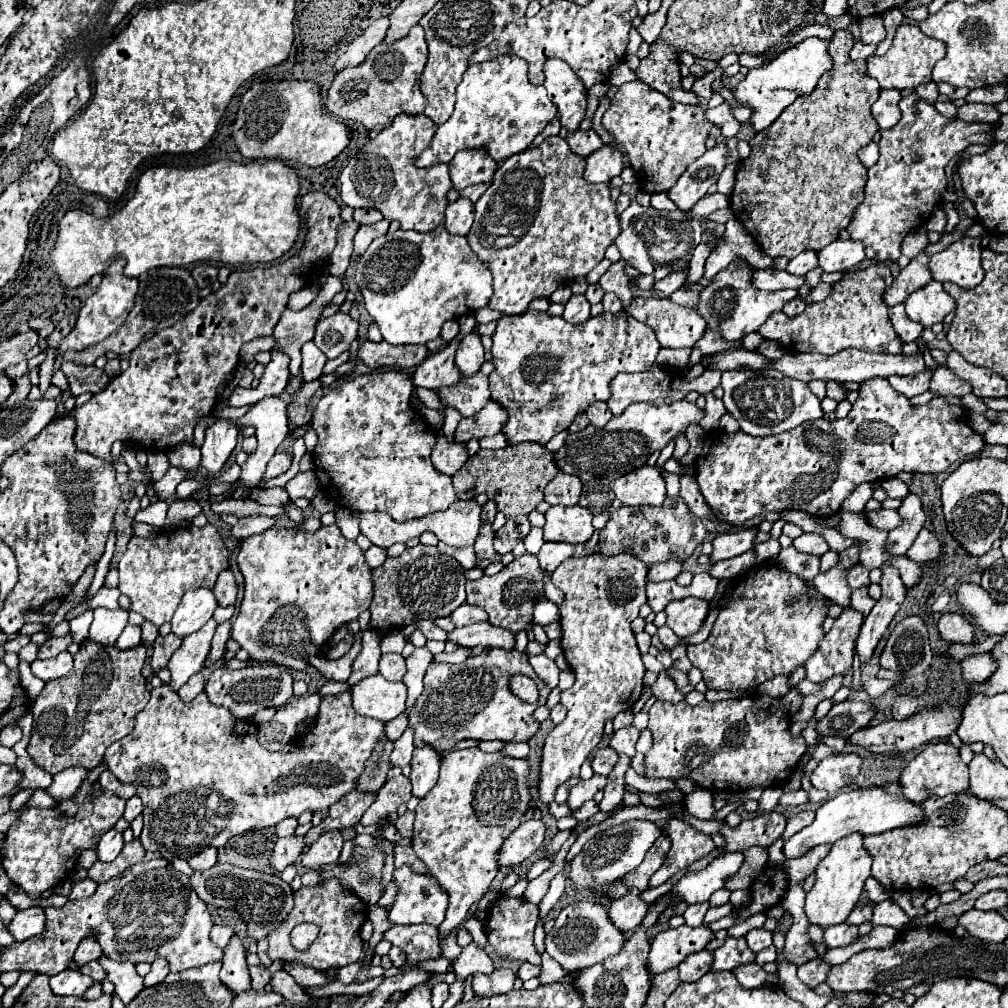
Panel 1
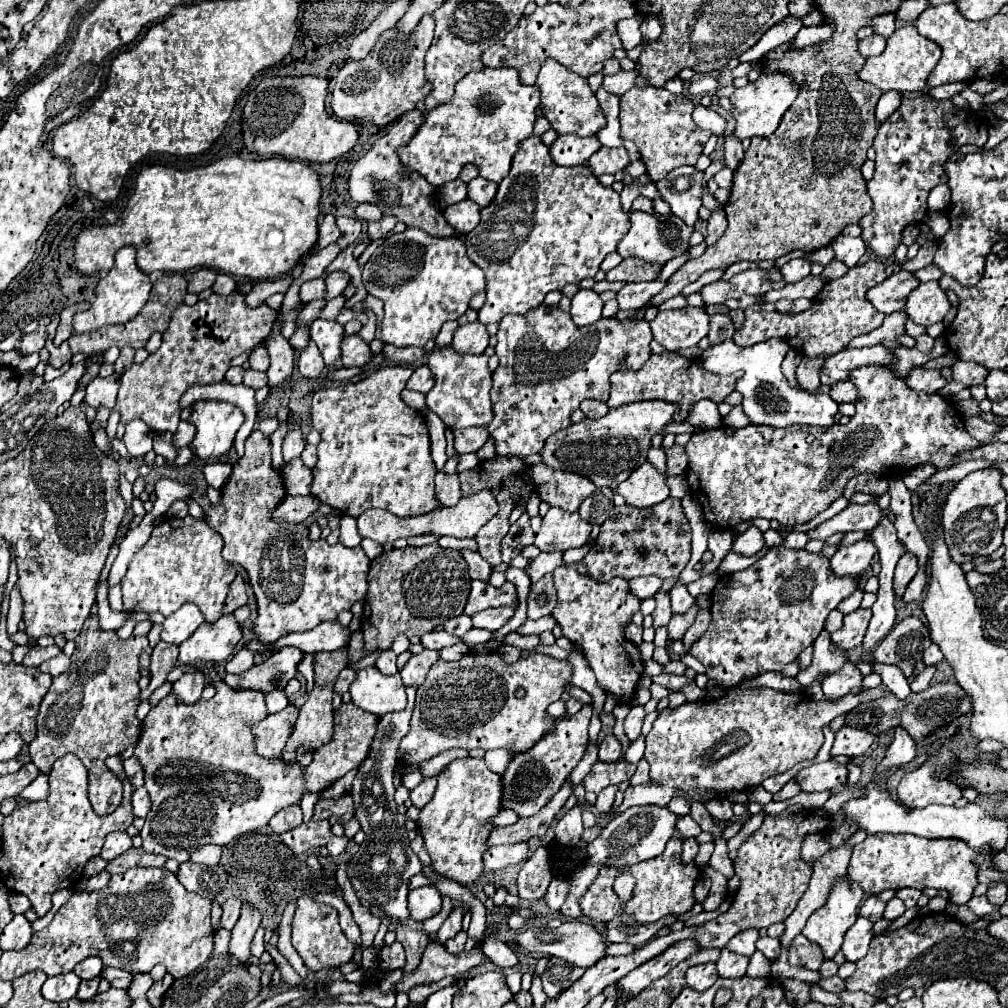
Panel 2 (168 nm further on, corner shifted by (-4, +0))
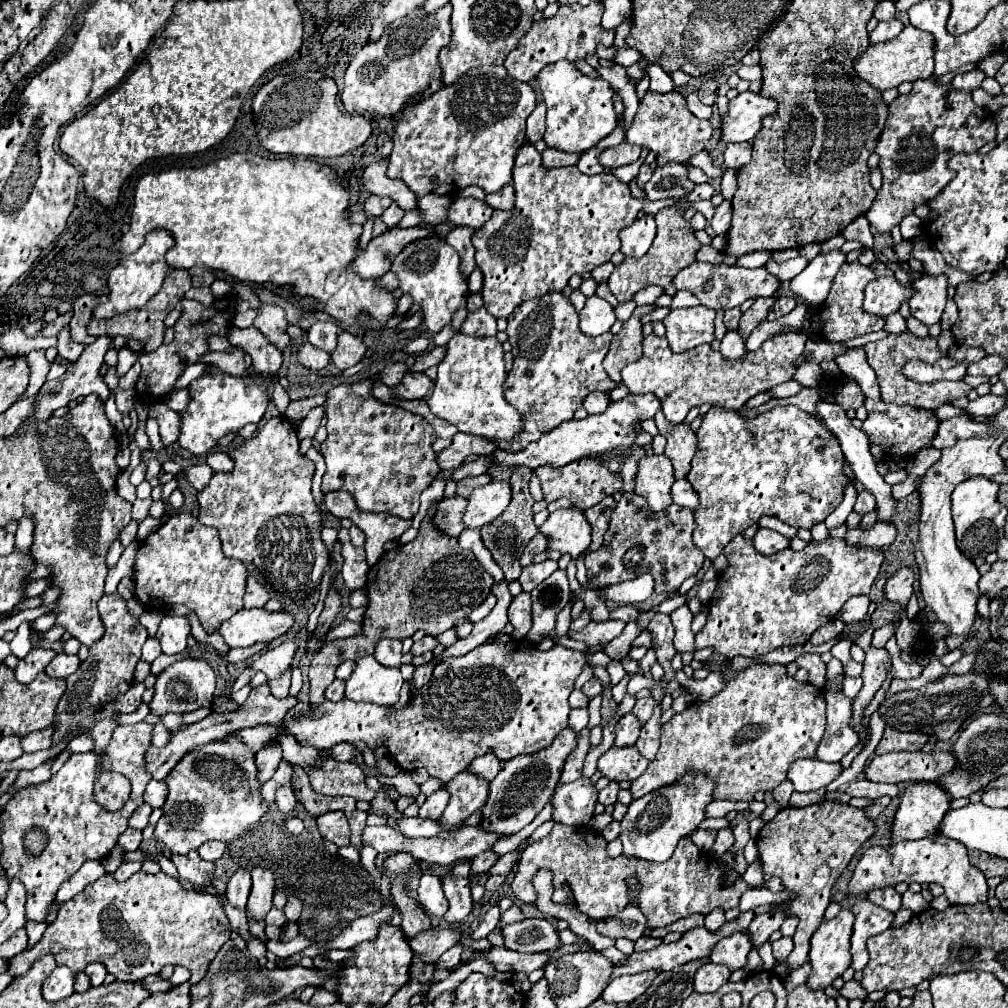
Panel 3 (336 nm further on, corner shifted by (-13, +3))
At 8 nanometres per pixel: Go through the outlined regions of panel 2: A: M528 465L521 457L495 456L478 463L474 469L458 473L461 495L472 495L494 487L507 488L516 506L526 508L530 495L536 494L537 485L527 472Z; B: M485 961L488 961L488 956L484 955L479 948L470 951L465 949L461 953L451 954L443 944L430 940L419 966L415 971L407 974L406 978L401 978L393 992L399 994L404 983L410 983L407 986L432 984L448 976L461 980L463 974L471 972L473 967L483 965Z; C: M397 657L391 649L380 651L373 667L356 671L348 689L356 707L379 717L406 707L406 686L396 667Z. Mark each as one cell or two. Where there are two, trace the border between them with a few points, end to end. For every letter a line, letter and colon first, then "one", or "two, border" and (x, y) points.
A: one
B: one
C: two, border (374, 666), (385, 674), (398, 673)

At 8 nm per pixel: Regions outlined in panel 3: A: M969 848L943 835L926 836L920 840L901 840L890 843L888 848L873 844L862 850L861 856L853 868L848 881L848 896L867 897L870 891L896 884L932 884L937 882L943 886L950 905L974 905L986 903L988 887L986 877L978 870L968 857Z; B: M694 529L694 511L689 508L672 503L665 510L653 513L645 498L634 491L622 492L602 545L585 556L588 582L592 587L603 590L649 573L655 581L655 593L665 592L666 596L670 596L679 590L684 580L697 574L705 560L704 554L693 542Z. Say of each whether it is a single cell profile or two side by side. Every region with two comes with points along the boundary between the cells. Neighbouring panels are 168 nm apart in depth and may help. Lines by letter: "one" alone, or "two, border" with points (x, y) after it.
A: one
B: one

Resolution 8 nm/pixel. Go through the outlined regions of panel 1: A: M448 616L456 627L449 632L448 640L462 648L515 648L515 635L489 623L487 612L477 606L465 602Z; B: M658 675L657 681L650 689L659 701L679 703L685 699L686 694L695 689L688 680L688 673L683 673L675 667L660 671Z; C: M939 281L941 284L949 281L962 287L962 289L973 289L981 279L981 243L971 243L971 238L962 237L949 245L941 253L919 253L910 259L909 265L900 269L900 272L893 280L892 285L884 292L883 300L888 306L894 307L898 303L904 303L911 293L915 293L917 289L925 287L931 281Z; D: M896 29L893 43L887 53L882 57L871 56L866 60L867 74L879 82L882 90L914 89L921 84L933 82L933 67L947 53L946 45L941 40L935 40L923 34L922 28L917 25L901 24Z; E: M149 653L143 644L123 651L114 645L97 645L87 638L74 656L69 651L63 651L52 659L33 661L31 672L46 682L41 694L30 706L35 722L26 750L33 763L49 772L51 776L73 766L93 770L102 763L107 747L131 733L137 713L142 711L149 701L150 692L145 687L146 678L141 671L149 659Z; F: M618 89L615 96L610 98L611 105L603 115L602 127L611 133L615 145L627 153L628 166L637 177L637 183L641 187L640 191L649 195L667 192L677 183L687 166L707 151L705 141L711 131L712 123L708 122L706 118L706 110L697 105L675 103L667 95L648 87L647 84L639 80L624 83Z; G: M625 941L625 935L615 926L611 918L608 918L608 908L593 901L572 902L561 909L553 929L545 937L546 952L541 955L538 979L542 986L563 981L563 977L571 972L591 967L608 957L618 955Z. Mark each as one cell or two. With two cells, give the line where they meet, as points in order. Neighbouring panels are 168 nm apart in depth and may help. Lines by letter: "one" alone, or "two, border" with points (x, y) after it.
A: two, border (487, 620), (472, 622), (456, 628)
B: two, border (666, 670), (676, 687), (684, 695)
C: two, border (932, 255), (927, 266), (934, 279)
D: one
E: two, border (74, 656), (72, 669), (67, 674), (46, 682)
F: one
G: two, border (546, 952), (557, 961), (567, 974)

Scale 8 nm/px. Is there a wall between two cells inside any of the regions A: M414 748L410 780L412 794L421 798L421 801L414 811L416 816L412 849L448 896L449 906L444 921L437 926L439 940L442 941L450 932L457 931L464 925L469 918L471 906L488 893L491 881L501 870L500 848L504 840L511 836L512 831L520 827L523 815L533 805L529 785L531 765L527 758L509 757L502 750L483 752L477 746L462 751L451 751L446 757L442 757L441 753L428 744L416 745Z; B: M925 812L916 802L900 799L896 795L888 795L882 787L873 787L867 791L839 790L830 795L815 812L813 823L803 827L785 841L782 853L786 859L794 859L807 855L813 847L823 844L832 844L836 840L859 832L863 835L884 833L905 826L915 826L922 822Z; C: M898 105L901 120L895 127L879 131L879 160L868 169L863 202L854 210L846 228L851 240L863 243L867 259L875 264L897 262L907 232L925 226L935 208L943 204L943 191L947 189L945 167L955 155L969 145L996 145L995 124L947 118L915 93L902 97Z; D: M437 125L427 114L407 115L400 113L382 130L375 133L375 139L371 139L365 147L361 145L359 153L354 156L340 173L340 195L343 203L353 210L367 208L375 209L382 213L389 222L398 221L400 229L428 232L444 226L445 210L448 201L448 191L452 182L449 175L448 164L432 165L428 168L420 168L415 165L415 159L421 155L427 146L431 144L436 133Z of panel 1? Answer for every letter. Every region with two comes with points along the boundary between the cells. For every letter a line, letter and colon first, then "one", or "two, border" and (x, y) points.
A: two, border (442, 757), (437, 780), (422, 798)
B: one
C: one
D: one

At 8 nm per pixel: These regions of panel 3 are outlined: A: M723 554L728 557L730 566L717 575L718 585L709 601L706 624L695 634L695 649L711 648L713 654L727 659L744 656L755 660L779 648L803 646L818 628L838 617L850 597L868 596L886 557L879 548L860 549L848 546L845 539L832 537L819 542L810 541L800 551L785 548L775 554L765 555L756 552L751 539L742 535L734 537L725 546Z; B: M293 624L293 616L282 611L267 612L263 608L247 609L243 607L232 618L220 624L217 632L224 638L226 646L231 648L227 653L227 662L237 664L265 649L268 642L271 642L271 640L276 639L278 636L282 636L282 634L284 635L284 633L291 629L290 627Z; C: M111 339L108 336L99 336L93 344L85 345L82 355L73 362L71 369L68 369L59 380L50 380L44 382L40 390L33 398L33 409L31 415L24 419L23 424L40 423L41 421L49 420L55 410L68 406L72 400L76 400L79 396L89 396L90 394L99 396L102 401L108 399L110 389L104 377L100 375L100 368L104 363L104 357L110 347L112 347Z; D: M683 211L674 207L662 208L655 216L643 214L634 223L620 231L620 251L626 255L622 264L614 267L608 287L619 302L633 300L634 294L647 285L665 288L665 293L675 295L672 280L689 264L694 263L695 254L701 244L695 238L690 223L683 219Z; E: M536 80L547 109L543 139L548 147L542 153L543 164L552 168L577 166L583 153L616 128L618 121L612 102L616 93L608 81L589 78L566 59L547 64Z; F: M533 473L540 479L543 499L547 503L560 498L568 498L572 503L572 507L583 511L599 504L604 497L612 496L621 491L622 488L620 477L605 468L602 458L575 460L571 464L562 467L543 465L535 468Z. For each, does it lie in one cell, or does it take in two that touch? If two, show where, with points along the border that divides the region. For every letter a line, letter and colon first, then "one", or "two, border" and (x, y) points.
A: one
B: two, border (267, 642), (260, 641), (246, 647), (234, 647), (231, 649)
C: one
D: two, border (654, 216), (656, 232), (650, 246), (639, 257), (627, 257)
E: two, border (548, 147), (556, 147), (564, 151), (575, 151), (580, 155)
F: one

